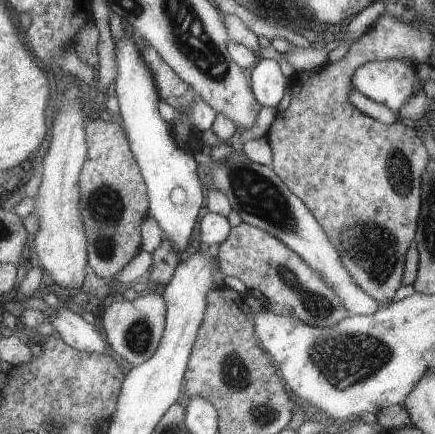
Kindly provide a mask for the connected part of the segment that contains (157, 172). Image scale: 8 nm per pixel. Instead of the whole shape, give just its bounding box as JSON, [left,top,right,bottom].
[114,32,202,253]

